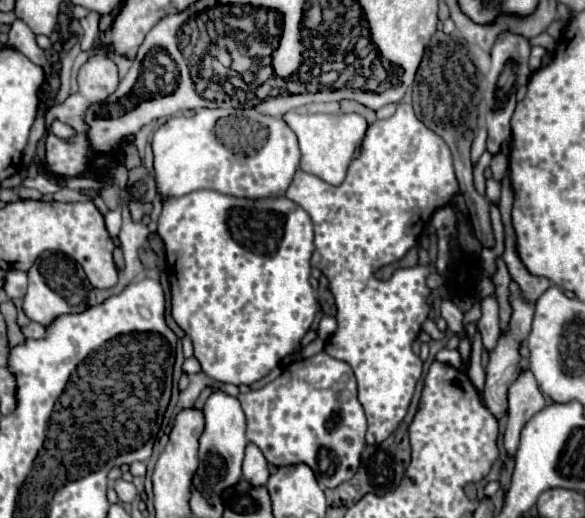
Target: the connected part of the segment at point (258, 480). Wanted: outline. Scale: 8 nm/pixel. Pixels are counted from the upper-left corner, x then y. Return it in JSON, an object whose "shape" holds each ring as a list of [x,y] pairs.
{"shape":[[[247,444],[245,460],[243,460],[243,478],[251,486],[265,486],[267,484],[267,478],[269,478],[267,460],[263,458],[263,454],[261,454],[261,450],[257,446]]]}

